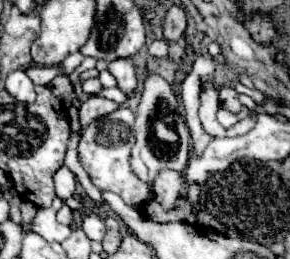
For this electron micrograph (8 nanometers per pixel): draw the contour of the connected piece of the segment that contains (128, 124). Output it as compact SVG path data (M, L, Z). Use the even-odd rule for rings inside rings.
M117 108L115 112L91 122L83 130L77 150L79 150L79 162L83 164L91 182L99 190L115 192L117 196L123 198L127 206L139 208L151 198L151 188L147 188L147 184L143 184L143 180L139 180L131 170L129 154L133 144L135 144L135 114L129 108Z

